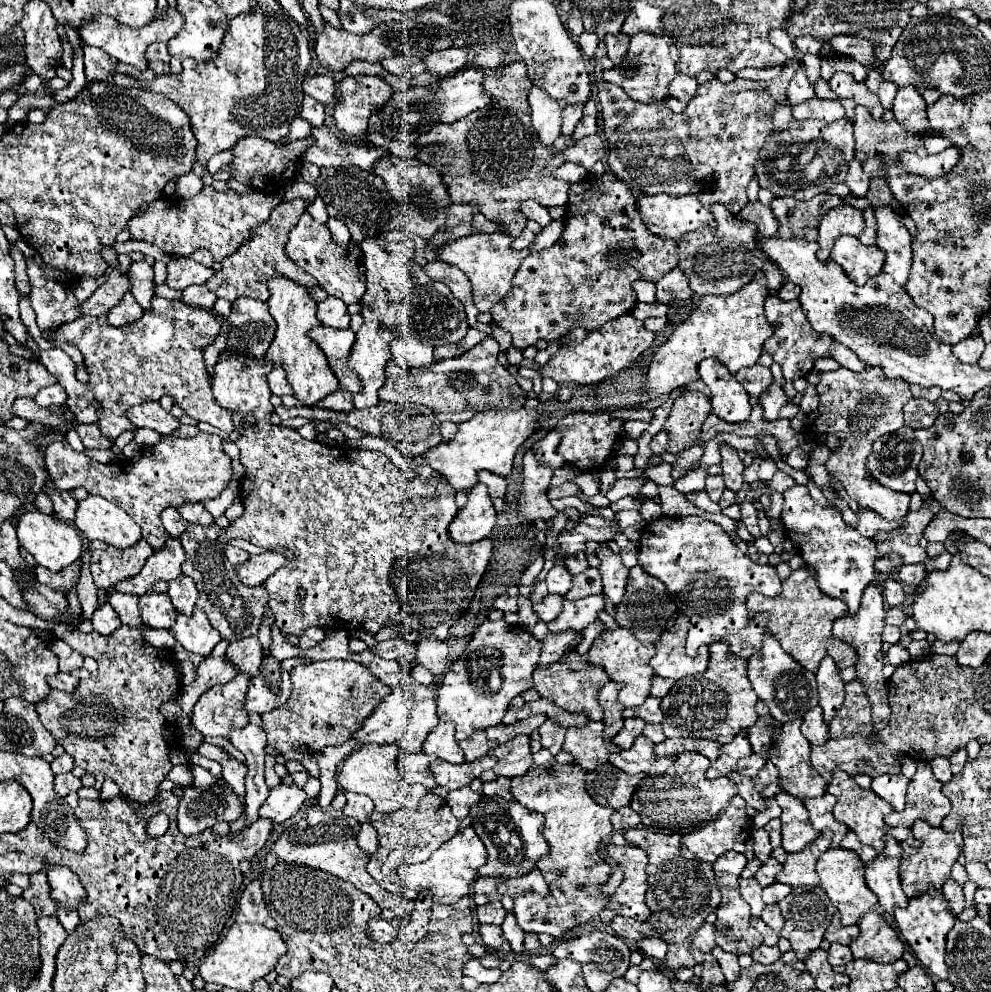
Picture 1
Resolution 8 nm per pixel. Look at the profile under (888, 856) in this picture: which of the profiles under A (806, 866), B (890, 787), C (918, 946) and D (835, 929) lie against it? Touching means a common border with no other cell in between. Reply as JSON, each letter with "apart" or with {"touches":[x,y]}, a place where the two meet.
{"A":"apart","B":"apart","C":{"touches":[900,907]},"D":"apart"}

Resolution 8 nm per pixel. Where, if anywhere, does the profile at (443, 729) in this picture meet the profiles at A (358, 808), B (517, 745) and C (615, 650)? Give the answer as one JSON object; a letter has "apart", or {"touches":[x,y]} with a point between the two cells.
{"A":"apart","B":"apart","C":"apart"}

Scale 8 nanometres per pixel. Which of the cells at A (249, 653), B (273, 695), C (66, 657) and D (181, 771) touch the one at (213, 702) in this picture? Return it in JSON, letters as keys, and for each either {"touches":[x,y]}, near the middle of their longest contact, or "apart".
{"A":{"touches":[244,674]},"B":{"touches":[245,697]},"C":"apart","D":"apart"}

